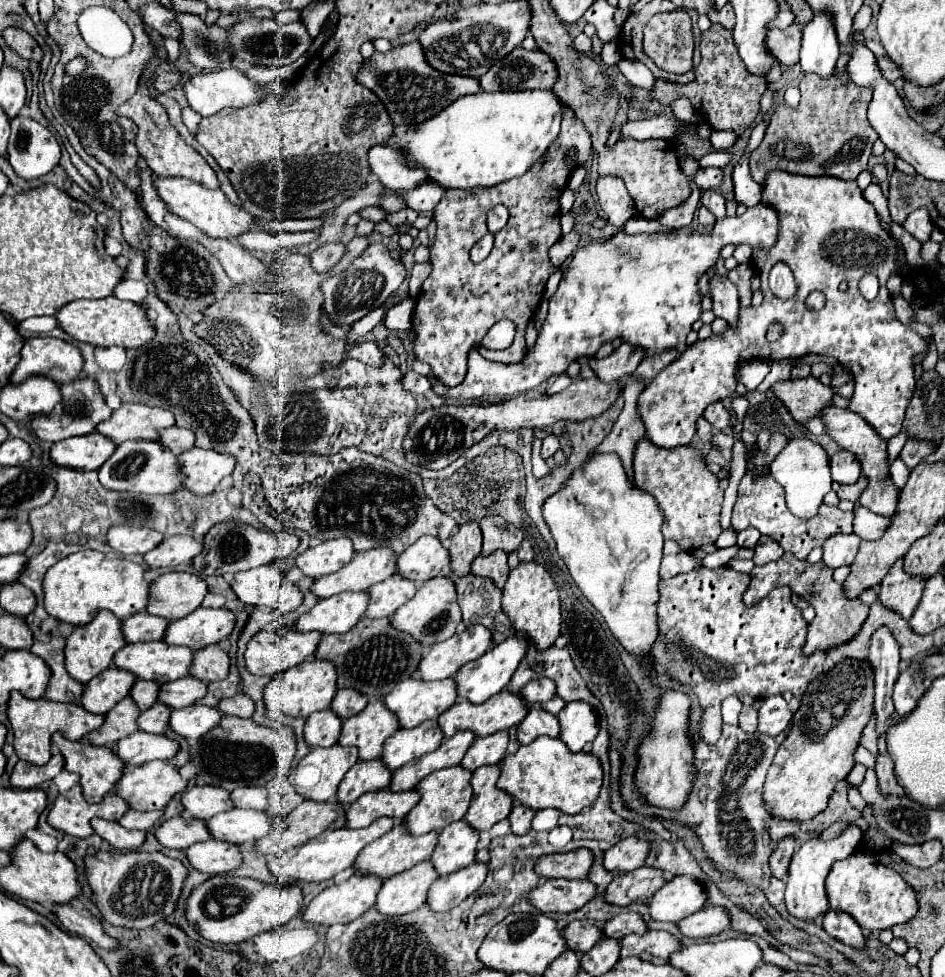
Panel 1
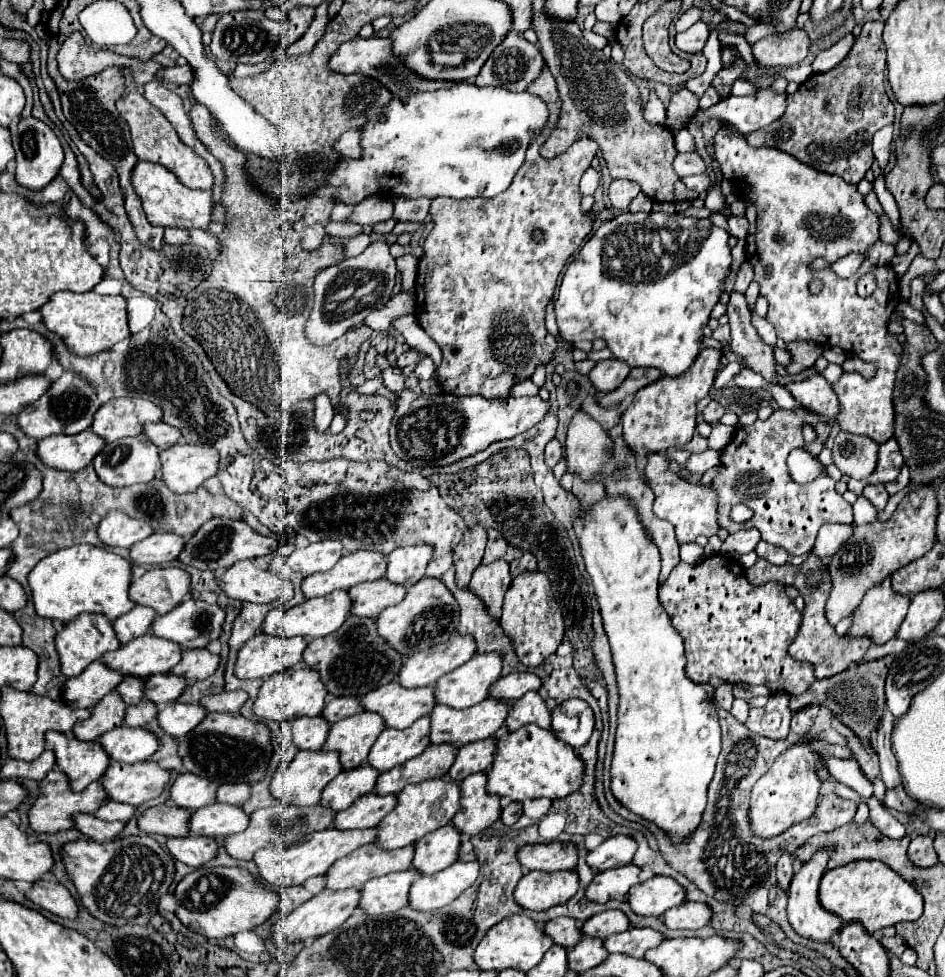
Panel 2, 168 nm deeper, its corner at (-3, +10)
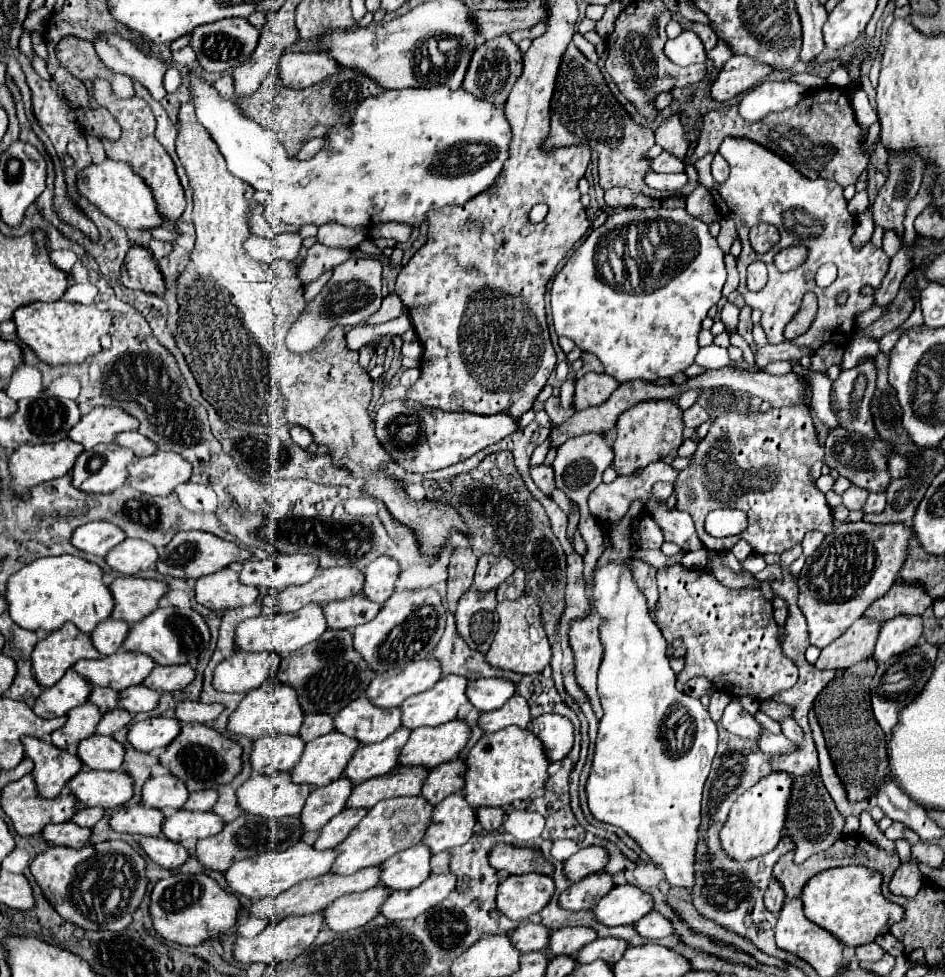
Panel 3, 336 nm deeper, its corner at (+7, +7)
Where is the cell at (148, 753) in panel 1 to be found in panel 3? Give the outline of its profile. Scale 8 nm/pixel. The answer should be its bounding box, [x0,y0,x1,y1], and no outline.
[78,734,124,770]

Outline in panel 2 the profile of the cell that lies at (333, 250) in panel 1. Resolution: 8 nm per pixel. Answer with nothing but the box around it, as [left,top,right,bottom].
[302,225,324,251]

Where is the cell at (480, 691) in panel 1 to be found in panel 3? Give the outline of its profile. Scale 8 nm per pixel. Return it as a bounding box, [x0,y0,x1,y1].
[402,674,468,730]

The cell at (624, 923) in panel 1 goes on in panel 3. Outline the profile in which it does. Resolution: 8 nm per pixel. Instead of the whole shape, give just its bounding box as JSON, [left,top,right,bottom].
[548,926,596,958]

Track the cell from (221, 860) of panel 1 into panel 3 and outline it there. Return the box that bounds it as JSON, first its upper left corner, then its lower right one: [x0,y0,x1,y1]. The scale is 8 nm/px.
[138,836,190,870]

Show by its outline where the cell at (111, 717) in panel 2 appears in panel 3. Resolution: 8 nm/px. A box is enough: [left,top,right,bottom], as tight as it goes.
[50,702,102,752]

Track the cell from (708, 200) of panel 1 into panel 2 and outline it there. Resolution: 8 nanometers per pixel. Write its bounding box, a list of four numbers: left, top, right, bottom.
[682,173,710,193]

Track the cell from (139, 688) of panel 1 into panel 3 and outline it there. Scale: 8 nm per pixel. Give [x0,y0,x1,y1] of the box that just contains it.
[88,688,118,712]

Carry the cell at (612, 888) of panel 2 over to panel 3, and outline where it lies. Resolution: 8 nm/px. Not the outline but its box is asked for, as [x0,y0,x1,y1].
[560,872,614,912]

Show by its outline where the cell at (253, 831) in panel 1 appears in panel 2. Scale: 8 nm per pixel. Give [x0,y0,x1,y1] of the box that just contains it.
[188,803,248,837]

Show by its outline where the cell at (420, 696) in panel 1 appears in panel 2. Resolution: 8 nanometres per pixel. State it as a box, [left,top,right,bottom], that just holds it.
[360,683,436,729]

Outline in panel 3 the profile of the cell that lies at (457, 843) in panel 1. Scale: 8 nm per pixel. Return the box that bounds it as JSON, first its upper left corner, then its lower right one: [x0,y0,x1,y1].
[380,844,432,890]

